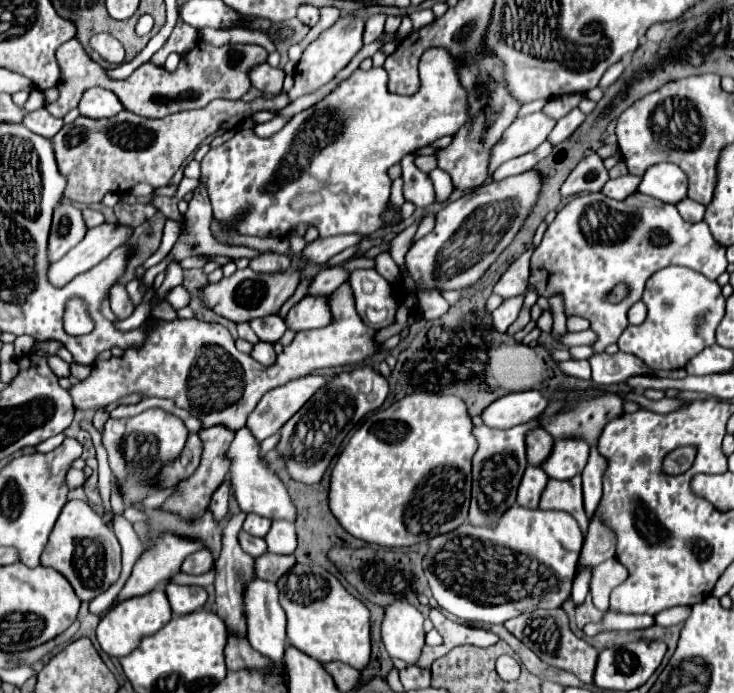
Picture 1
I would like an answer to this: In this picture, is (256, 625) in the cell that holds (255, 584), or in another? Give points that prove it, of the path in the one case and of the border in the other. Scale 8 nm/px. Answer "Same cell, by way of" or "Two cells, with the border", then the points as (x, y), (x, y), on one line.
Same cell, by way of (258, 605)

